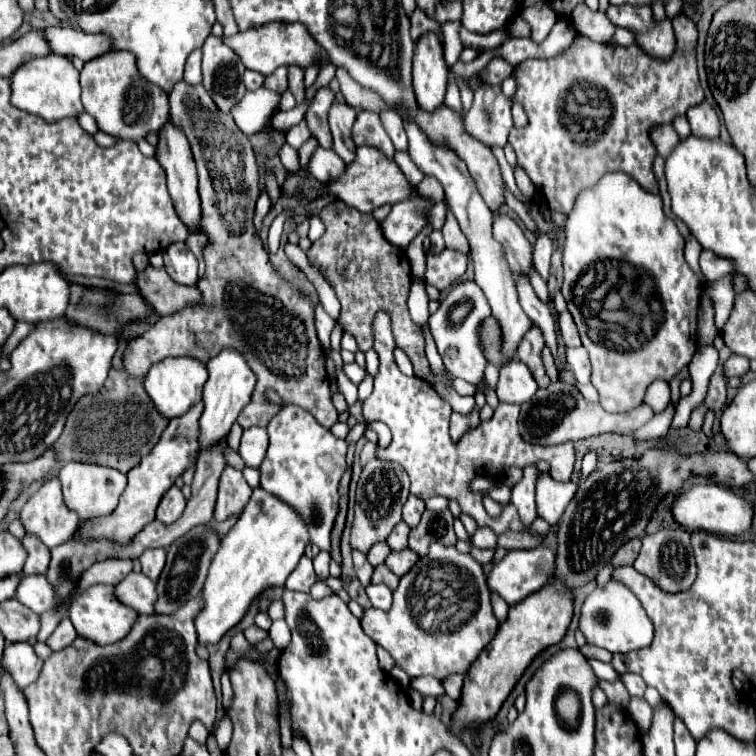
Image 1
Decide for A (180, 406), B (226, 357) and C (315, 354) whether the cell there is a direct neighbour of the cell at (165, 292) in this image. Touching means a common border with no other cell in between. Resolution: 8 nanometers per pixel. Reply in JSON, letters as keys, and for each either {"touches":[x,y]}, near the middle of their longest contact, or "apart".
{"A":"apart","B":"apart","C":{"touches":[186,305]}}

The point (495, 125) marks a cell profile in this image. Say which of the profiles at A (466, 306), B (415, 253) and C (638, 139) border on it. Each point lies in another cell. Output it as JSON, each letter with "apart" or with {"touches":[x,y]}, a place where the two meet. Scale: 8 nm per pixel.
{"A":"apart","B":"apart","C":{"touches":[509,134]}}

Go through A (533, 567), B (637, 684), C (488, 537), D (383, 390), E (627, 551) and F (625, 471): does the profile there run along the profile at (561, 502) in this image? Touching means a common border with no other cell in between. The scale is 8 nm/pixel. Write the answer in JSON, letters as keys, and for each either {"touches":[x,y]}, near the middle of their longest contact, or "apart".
{"A":"apart","B":"apart","C":"apart","D":{"touches":[556,479]},"E":"apart","F":{"touches":[567,505]}}

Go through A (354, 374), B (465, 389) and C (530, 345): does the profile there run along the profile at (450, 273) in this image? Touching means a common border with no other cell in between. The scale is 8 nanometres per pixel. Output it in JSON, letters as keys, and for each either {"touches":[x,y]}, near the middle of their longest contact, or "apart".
{"A":"apart","B":"apart","C":"apart"}

